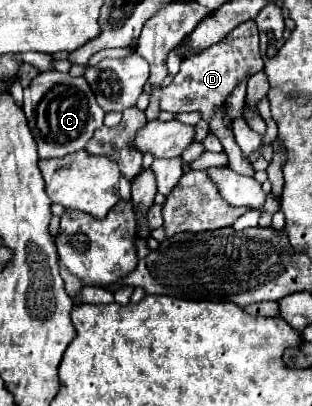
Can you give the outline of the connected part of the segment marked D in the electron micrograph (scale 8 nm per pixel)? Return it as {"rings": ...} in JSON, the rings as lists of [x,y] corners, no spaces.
{"rings":[[[247,20],[239,24],[231,34],[227,34],[219,44],[213,44],[211,48],[199,52],[195,58],[187,58],[181,62],[179,74],[173,78],[169,86],[163,88],[159,98],[159,108],[163,112],[179,114],[179,112],[199,112],[201,120],[209,122],[219,106],[227,102],[235,86],[261,72],[263,60],[259,54],[259,34],[255,20]]]}

